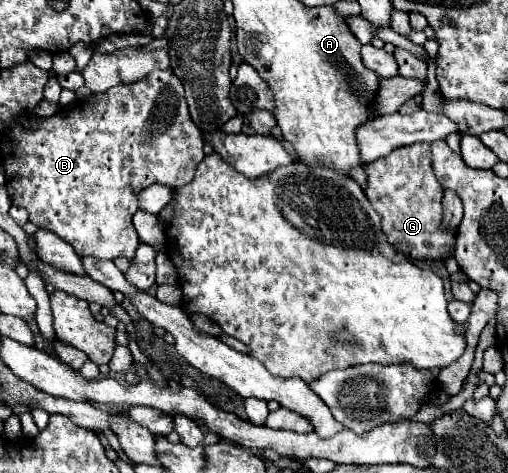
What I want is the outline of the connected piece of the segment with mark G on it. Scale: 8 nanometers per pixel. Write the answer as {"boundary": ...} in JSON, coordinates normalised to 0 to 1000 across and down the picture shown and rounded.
{"boundary":[[[809,304],[797,313],[774,317],[766,330],[726,342],[722,364],[722,419],[734,440],[754,461],[754,490],[762,490],[766,512],[793,533],[805,550],[821,545],[880,545],[892,537],[896,495],[868,486],[868,419],[872,397],[852,372],[844,347],[844,304]]]}

